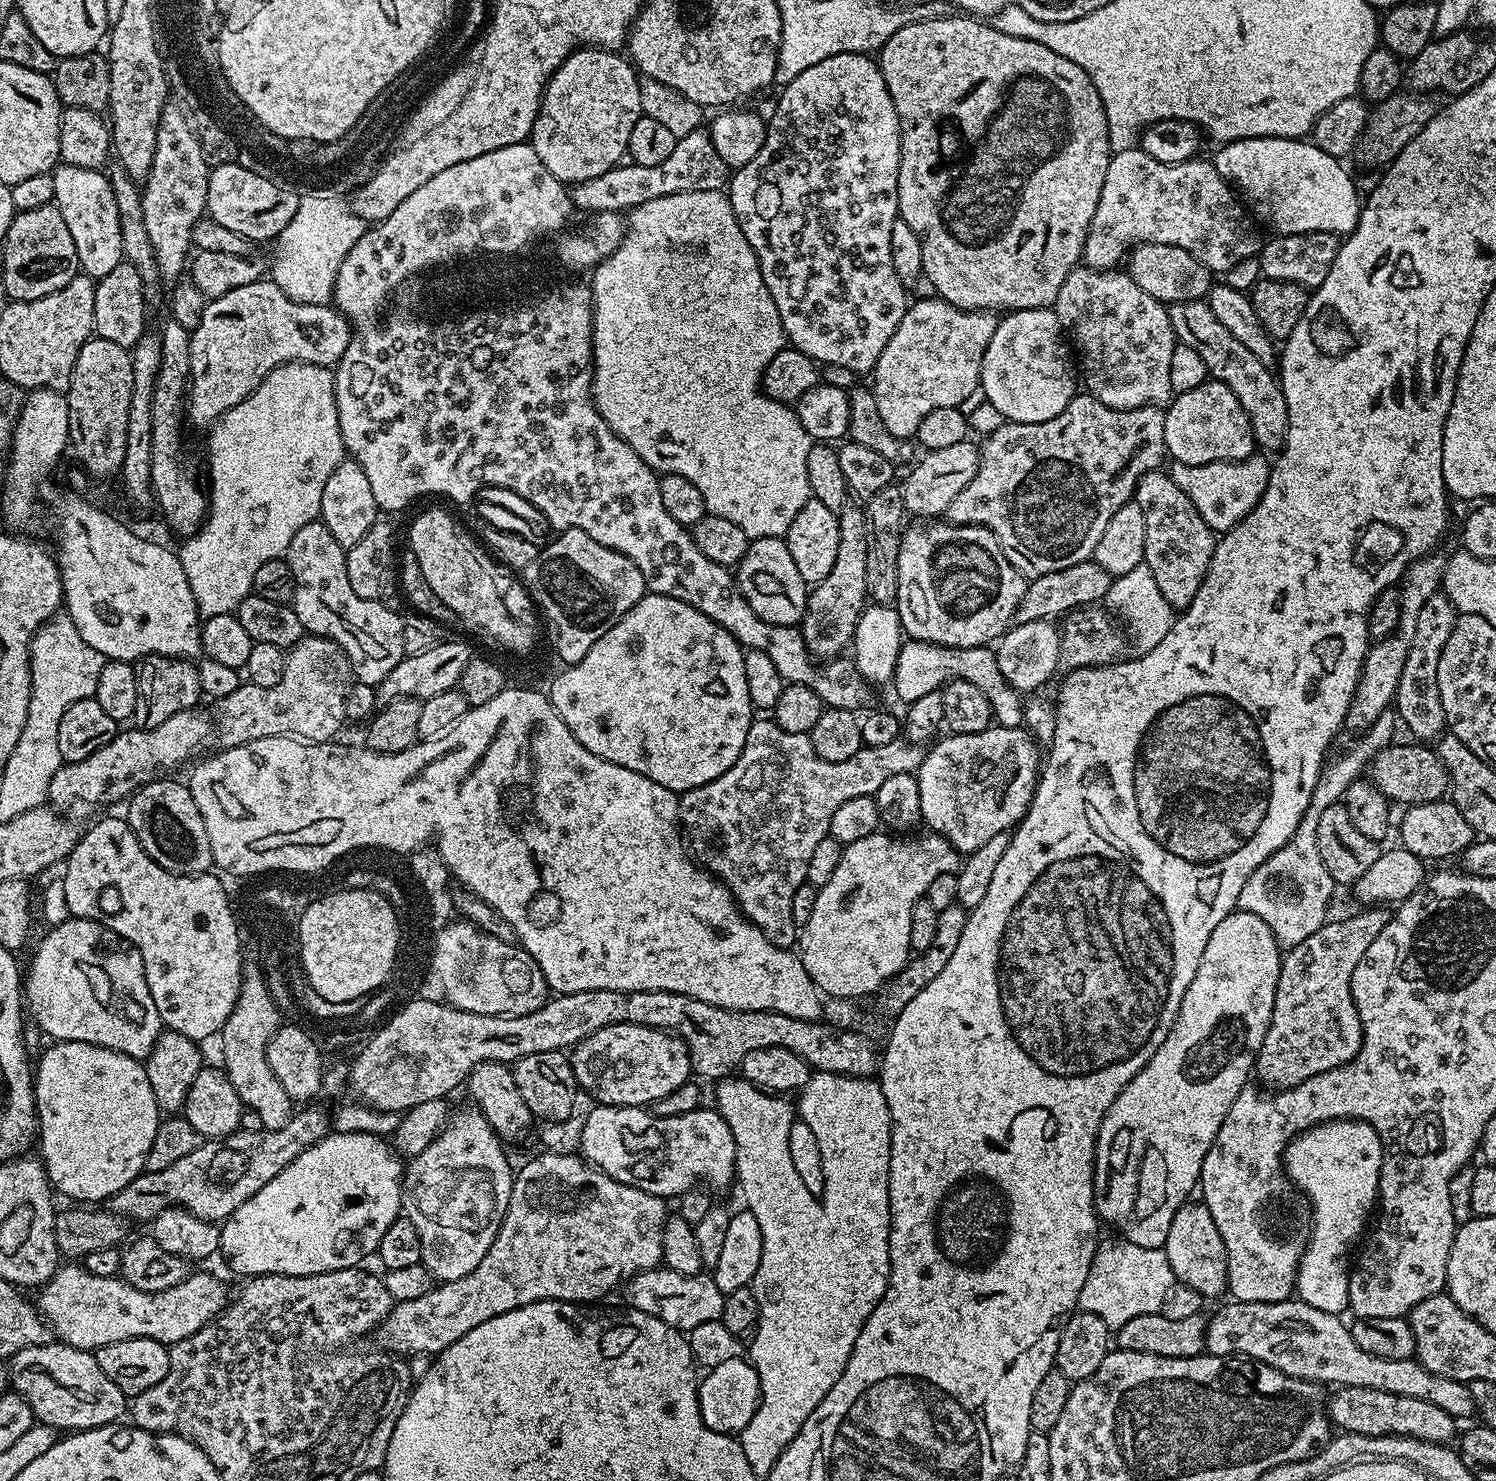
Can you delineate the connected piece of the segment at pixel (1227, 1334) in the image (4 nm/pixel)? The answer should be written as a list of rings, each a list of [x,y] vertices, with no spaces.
[[[1289,1298],[1282,1302],[1267,1304],[1266,1302],[1228,1302],[1225,1308],[1208,1316],[1208,1329],[1204,1335],[1204,1347],[1209,1356],[1246,1356],[1250,1360],[1261,1360],[1286,1374],[1299,1380],[1314,1380],[1321,1386],[1362,1386],[1370,1390],[1386,1390],[1390,1394],[1402,1394],[1406,1398],[1422,1398],[1422,1402],[1434,1402],[1434,1406],[1442,1406],[1446,1414],[1457,1418],[1472,1416],[1476,1411],[1474,1398],[1467,1384],[1442,1378],[1442,1374],[1430,1374],[1419,1362],[1410,1360],[1387,1360],[1374,1358],[1374,1354],[1366,1354],[1366,1350],[1358,1350],[1358,1342],[1354,1342],[1351,1327],[1343,1324],[1340,1316],[1331,1316],[1322,1310],[1314,1310],[1299,1298]]]

